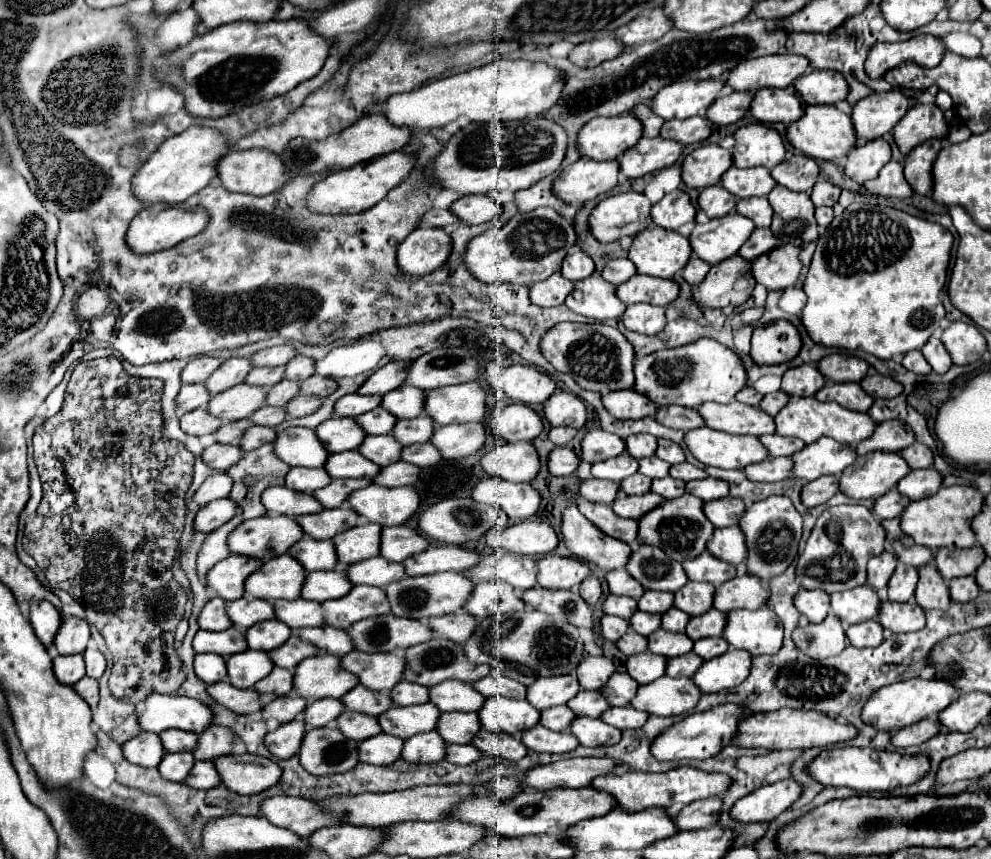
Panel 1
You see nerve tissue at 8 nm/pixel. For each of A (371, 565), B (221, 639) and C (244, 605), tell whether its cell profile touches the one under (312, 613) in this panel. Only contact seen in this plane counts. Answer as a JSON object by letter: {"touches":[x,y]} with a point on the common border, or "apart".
{"A":"apart","B":"apart","C":{"touches":[274,610]}}

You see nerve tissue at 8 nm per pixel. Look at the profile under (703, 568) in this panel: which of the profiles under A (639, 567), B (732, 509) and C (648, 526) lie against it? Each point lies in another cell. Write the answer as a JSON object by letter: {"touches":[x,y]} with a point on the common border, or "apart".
{"A":{"touches":[685,571]},"B":"apart","C":{"touches":[695,557]}}

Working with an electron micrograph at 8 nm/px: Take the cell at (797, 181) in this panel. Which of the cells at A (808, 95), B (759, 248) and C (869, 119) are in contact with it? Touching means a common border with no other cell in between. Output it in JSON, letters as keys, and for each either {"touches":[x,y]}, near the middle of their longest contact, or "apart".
{"A":"apart","B":"apart","C":"apart"}

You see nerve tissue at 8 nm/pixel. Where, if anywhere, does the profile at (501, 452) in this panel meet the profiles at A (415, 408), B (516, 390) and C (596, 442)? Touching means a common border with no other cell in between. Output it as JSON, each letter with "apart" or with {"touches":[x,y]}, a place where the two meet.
{"A":"apart","B":"apart","C":"apart"}

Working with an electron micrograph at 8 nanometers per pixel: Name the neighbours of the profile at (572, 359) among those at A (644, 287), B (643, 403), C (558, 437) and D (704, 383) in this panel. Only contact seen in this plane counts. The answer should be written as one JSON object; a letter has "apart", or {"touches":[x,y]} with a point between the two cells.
{"A":"apart","B":{"touches":[617,390]},"C":"apart","D":{"touches":[634,372]}}

